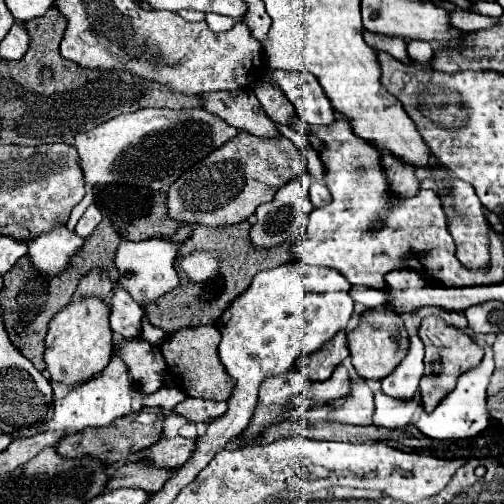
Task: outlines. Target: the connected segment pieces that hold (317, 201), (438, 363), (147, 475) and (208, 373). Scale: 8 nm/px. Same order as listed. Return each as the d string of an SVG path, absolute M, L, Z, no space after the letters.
M321 182L311 184L311 202L313 202L313 206L325 206L331 202L331 194L325 184L321 184Z
M425 318L421 322L421 328L419 328L419 338L425 344L425 374L423 374L423 380L419 384L419 394L421 394L421 402L423 402L425 412L431 412L455 388L457 378L463 372L473 370L481 364L483 348L477 346L459 328L447 326L441 318Z
M127 462L115 472L115 476L109 478L109 482L105 484L105 492L117 490L117 488L141 488L147 494L155 494L159 492L159 488L163 488L171 472L175 470L151 468L145 462Z
M209 324L209 326L197 326L197 328L183 328L165 338L165 342L159 346L161 354L165 356L167 368L181 378L183 392L191 398L205 398L205 400L227 400L233 392L235 380L227 374L223 368L219 354L219 330Z

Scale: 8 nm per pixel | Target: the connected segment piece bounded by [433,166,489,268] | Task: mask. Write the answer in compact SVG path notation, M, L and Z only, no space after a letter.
M435 166L433 176L435 176L435 182L437 182L437 190L441 194L441 200L443 200L443 210L445 210L447 220L449 220L449 232L451 232L451 236L455 240L455 246L457 246L457 250L455 250L457 260L465 268L485 268L489 264L489 236L487 236L489 222L483 214L481 200L477 198L471 184L455 180L447 172L447 168Z

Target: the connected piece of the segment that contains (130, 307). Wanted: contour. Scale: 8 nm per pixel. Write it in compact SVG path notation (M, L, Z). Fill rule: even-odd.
M115 284L115 288L113 288L113 298L111 298L109 310L111 310L111 314L109 314L111 330L115 334L119 334L123 338L135 338L141 334L143 308L119 284Z

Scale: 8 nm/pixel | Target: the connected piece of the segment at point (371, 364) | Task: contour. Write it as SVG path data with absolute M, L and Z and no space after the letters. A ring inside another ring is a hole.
M375 308L361 314L357 328L347 334L349 340L349 352L353 358L353 366L357 370L357 376L363 380L383 380L387 378L399 362L407 356L407 330L403 320L389 308Z

